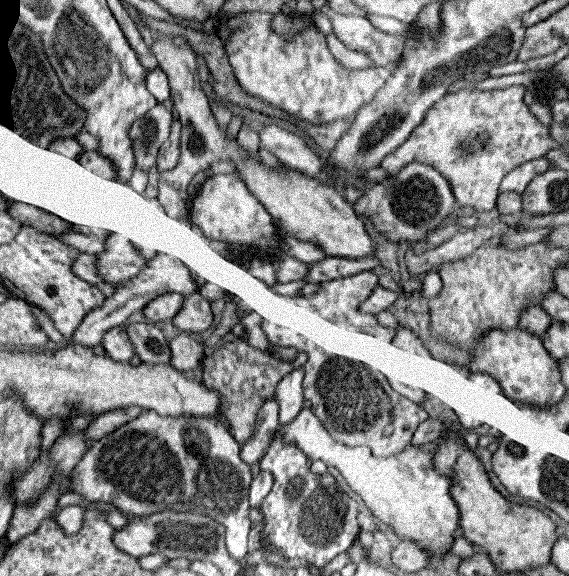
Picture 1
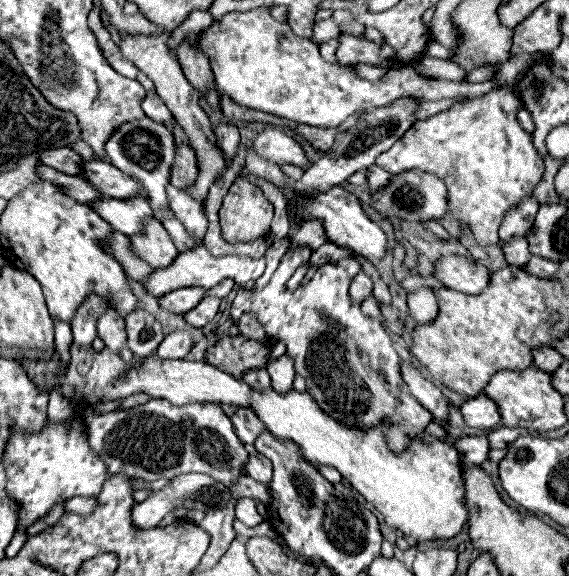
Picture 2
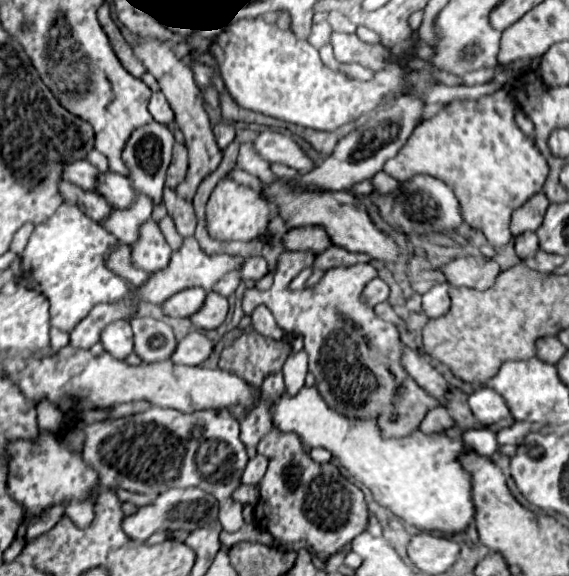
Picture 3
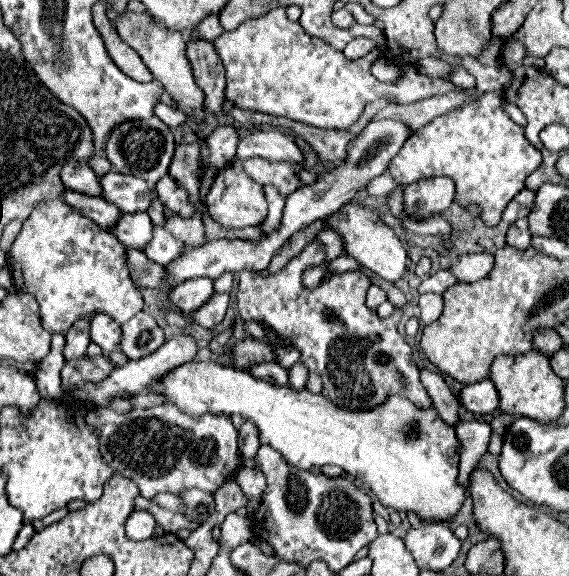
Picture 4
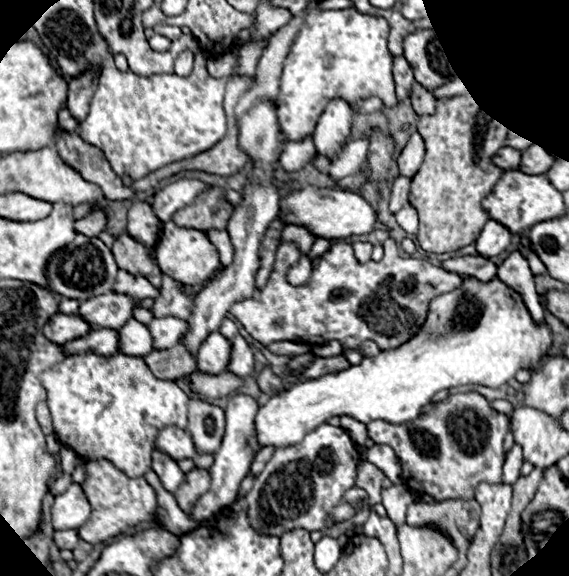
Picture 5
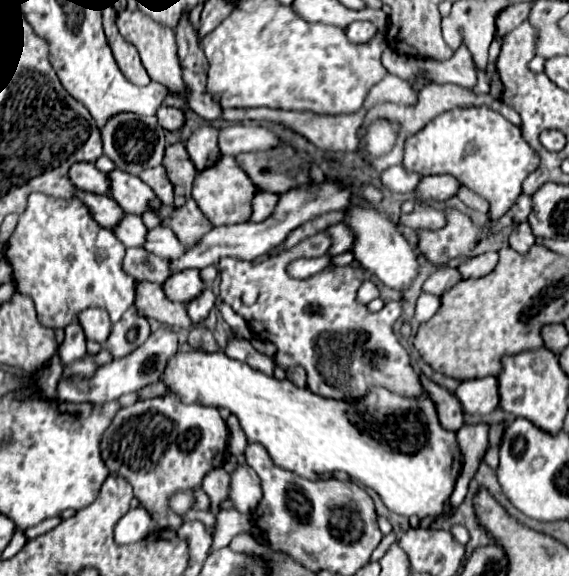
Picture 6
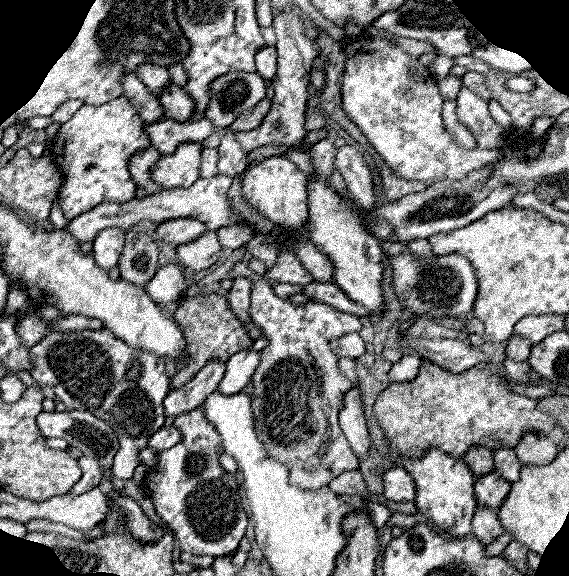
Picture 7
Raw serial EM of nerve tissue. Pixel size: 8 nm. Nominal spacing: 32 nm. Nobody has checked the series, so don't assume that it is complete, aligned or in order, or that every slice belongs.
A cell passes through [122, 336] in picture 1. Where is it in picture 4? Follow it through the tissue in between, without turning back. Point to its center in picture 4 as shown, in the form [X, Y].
[106, 333]

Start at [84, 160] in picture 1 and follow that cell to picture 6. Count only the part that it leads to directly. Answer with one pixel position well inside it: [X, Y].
[135, 198]

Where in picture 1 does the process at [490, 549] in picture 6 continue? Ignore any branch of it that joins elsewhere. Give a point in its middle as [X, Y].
[478, 567]

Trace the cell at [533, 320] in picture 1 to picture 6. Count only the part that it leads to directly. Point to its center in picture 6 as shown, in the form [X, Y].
[556, 336]

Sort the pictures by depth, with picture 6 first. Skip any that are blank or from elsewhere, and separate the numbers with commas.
6, 5, 4, 2, 3, 7, 1

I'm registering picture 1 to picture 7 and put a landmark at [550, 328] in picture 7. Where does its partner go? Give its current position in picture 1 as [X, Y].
[532, 173]

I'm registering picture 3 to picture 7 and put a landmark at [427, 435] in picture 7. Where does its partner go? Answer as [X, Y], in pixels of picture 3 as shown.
[488, 350]

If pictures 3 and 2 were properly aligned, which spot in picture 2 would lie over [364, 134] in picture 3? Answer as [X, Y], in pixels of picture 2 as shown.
[361, 130]

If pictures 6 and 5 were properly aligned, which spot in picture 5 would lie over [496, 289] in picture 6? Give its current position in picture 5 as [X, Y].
[441, 160]

